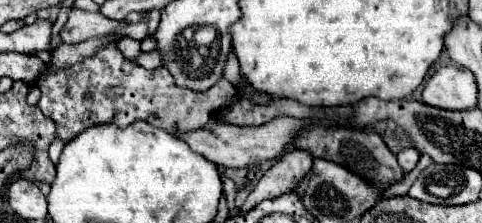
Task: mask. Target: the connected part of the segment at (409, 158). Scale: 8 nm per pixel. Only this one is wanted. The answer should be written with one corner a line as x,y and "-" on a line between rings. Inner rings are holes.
414,147
402,149
402,151
400,151
396,157
398,157
398,163
400,163
400,167
402,167
402,169
406,169
406,173
408,173
408,171
412,171
412,169
416,167
418,159
420,159
420,157
418,157
418,151
416,151

